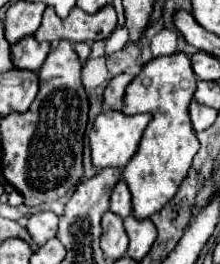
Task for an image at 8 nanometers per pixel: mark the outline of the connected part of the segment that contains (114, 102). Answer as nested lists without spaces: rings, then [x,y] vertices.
[[[117,75],[117,77],[113,77],[109,83],[107,83],[107,87],[105,87],[105,91],[103,91],[103,103],[109,107],[109,109],[113,109],[113,111],[121,111],[123,109],[123,95],[125,95],[125,87],[131,83],[131,75]]]

